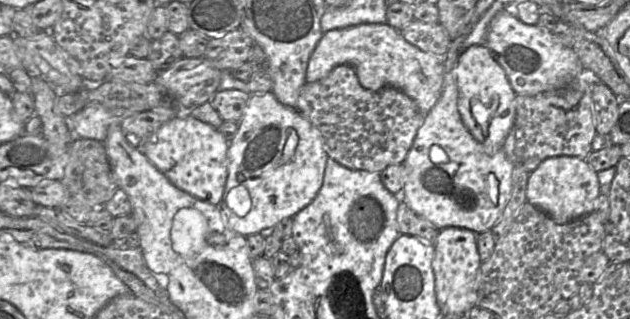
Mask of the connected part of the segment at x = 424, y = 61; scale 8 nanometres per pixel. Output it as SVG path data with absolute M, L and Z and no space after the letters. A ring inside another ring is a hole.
M386 23L360 24L323 33L309 58L305 76L306 82L315 82L324 78L339 65L351 66L364 89L378 91L384 87L391 86L401 90L415 101L423 114L431 110L441 95L444 79L444 59L413 46L403 38L399 30Z

